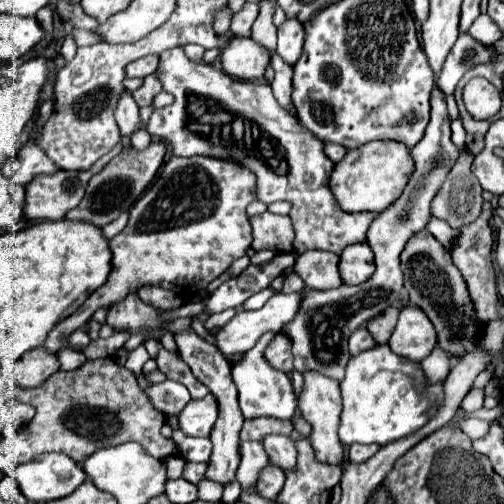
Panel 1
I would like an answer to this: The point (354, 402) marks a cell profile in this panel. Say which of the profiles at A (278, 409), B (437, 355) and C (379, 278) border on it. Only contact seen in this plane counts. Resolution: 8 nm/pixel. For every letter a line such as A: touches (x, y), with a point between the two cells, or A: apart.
A: apart
B: touches (425, 378)
C: touches (344, 369)

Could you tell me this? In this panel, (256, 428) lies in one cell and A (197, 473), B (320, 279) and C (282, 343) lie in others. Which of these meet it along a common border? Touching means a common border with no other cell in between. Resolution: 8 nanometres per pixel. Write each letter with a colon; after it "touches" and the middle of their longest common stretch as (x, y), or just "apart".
A: apart
B: apart
C: apart

